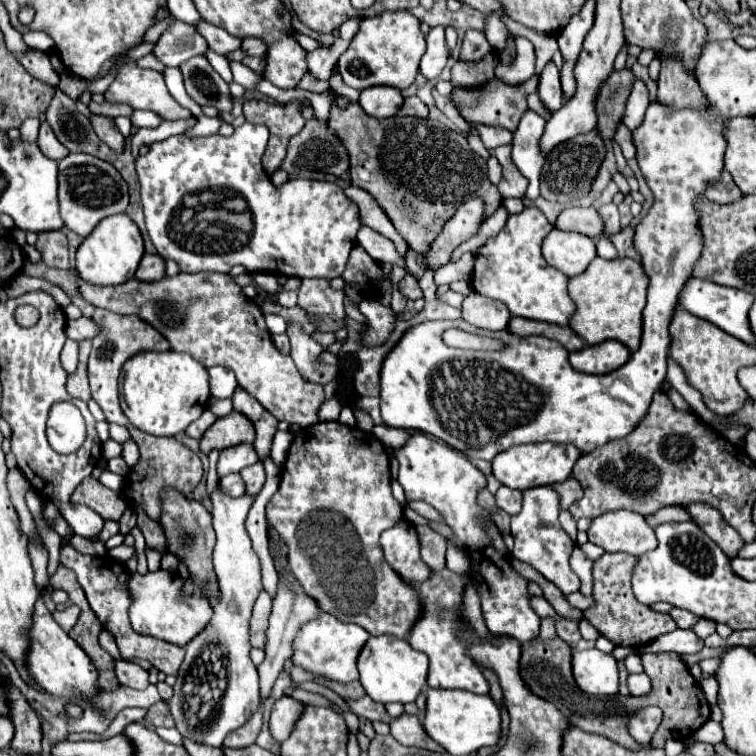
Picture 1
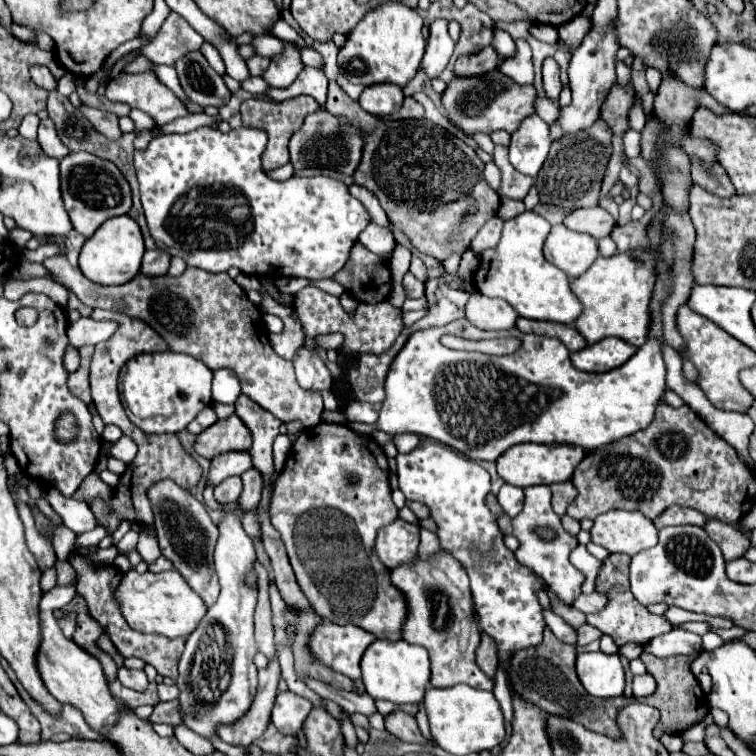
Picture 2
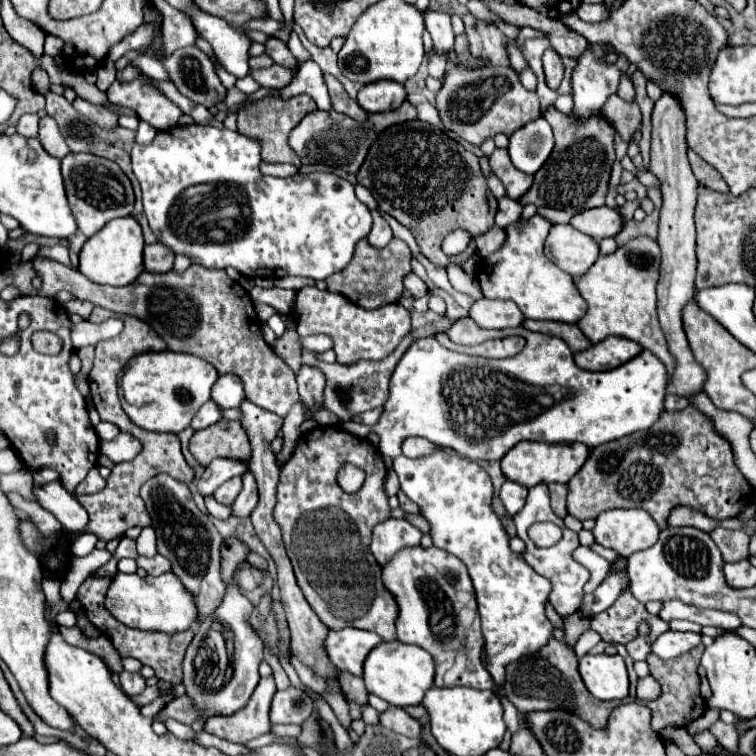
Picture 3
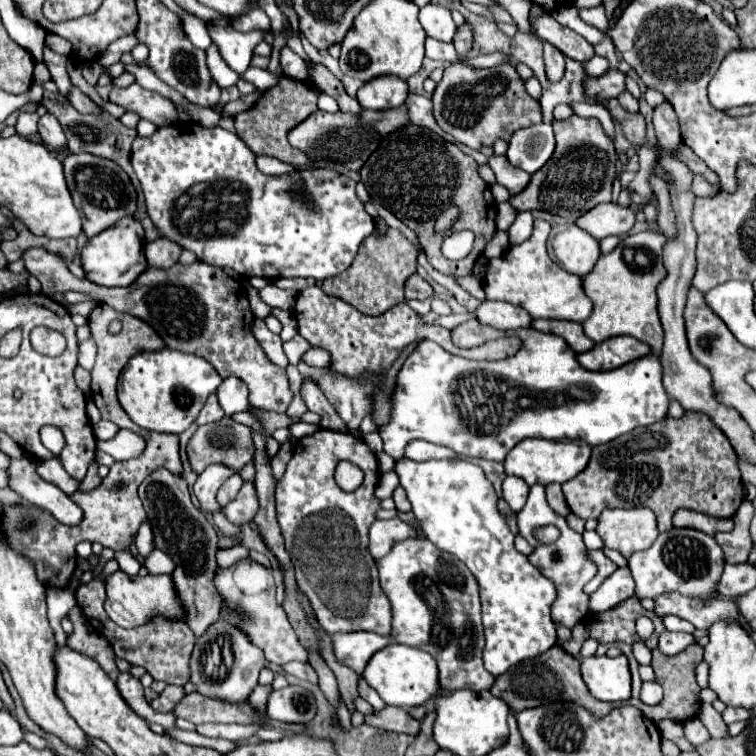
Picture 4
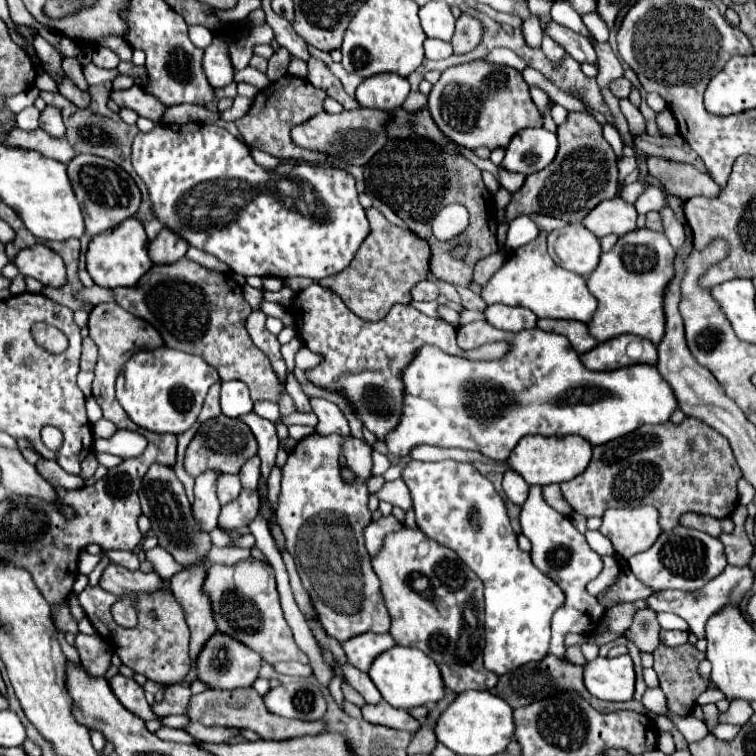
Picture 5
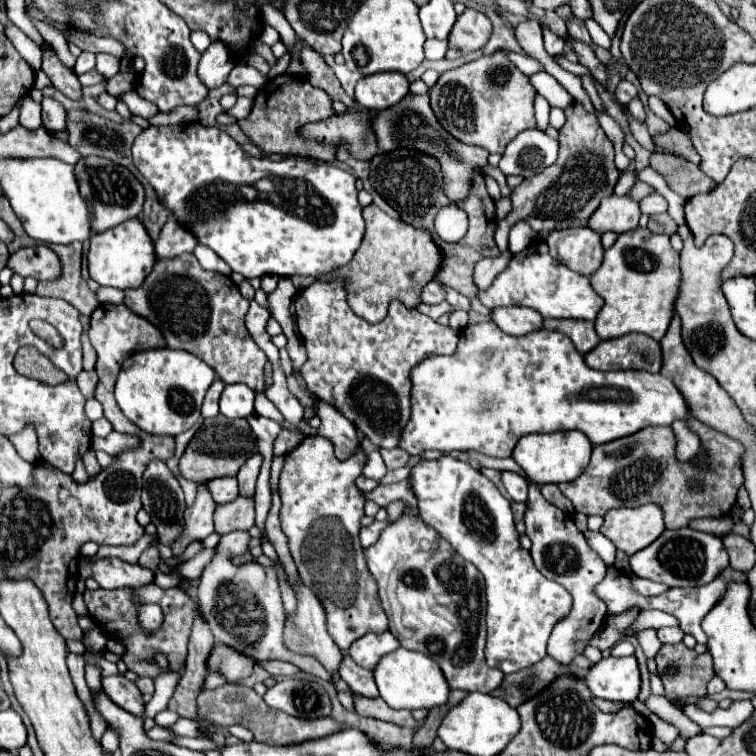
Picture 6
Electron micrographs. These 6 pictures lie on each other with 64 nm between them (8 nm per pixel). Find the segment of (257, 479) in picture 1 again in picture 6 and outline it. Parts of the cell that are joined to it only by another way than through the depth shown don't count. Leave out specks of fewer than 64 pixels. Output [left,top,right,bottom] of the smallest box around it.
[216,496,254,534]

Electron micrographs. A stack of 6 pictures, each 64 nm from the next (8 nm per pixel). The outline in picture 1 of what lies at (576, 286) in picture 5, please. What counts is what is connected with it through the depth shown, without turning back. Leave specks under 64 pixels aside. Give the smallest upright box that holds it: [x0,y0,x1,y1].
[472,206,574,326]

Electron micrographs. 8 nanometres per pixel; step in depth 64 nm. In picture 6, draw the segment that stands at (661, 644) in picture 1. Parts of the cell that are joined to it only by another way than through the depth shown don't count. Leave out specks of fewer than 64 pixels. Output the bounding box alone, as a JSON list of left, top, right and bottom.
[658,628,684,644]

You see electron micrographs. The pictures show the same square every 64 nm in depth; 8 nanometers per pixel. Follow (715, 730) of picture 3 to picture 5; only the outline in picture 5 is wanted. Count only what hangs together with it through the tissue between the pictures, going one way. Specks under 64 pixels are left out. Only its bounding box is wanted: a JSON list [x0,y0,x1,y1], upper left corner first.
[702,704,720,730]

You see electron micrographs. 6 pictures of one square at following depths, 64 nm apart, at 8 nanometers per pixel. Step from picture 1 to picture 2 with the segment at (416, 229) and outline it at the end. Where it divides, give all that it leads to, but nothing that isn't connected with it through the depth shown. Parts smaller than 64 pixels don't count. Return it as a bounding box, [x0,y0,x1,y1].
[326,82,500,262]

